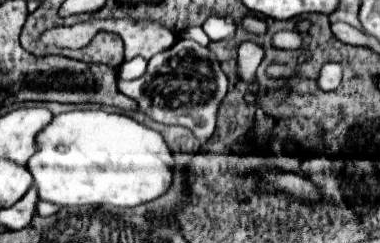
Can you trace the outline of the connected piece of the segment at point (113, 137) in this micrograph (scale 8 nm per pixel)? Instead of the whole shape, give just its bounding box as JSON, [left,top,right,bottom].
[27,111,175,207]

